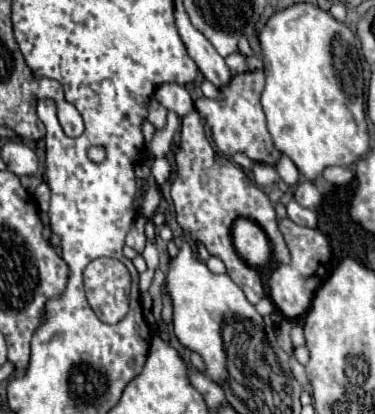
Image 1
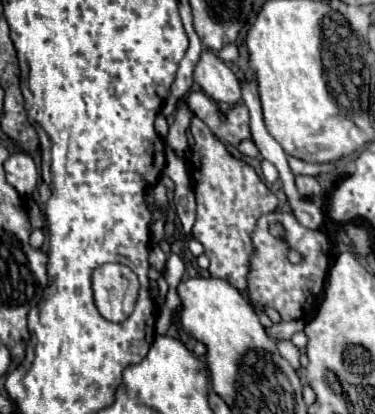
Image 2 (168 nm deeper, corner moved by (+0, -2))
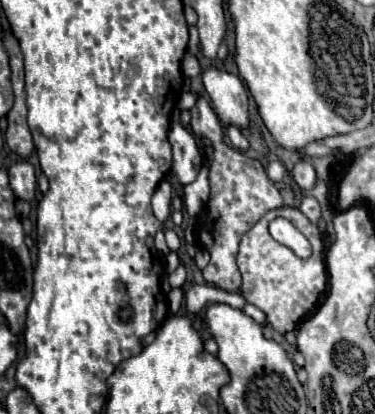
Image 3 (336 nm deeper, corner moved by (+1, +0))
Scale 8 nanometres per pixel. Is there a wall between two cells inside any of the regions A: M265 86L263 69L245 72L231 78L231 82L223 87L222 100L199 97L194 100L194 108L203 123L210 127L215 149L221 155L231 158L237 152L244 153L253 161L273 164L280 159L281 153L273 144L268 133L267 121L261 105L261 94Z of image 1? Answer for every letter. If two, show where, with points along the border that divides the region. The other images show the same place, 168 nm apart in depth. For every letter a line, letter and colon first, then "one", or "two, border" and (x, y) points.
A: one

